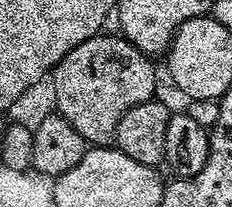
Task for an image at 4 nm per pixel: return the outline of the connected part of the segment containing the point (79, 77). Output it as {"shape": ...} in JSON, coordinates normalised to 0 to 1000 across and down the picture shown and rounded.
{"shape":[[[427,169],[345,208],[224,338],[241,536],[405,710],[457,710],[496,676],[517,575],[569,517],[651,483],[681,372],[634,261],[599,246],[522,169]]]}

